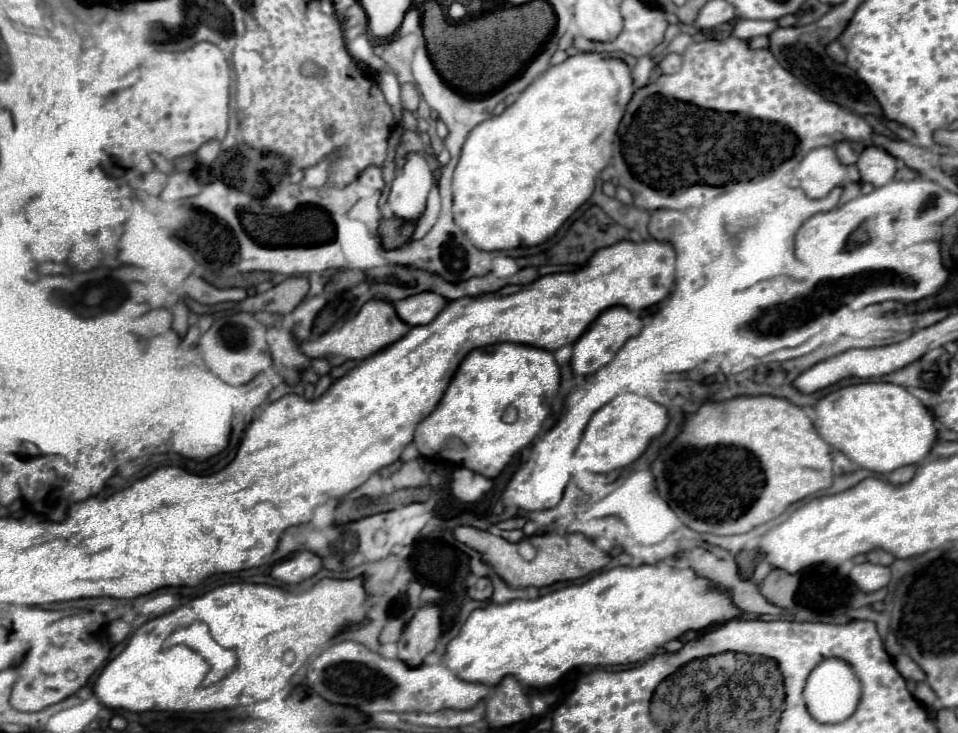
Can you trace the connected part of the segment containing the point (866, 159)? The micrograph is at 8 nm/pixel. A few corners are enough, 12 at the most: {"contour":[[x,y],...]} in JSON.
{"contour":[[868,145],[856,167],[862,181],[882,187],[898,163],[886,149]]}

